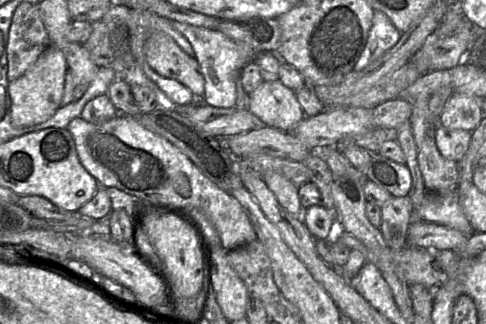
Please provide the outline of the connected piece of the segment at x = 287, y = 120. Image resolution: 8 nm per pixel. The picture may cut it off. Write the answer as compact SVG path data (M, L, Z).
M280 80L263 81L249 99L249 110L267 127L291 132L305 118L295 91Z

